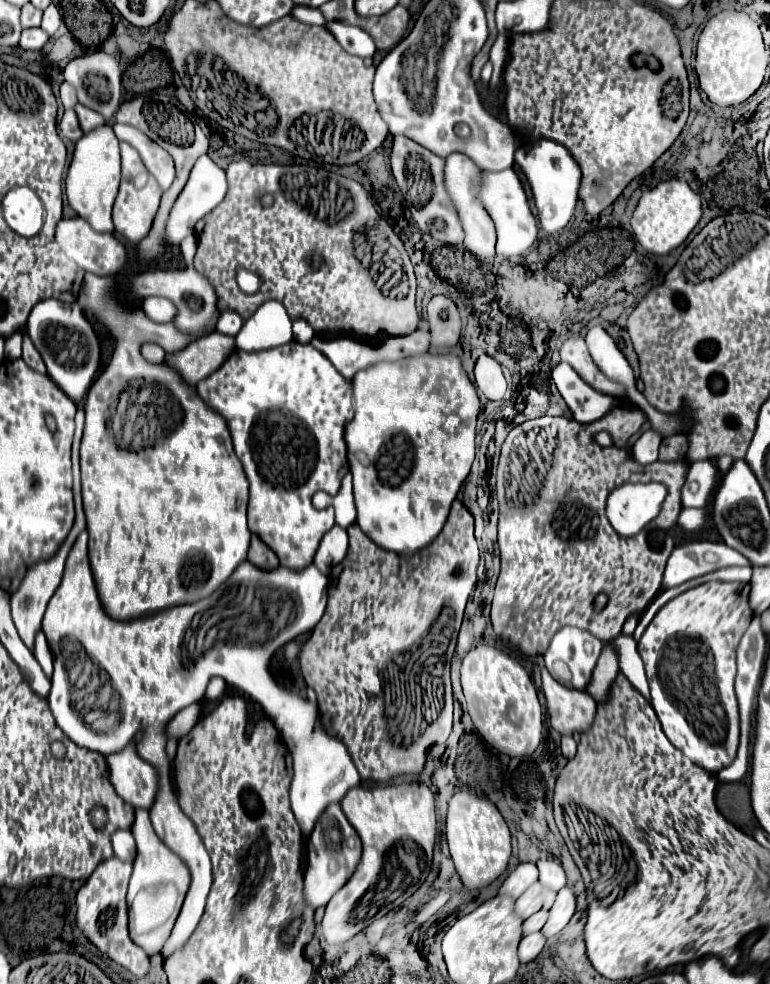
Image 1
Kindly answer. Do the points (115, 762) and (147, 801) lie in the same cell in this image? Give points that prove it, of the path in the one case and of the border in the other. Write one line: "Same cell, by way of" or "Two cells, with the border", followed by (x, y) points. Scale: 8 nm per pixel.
Same cell, by way of (139, 801)

